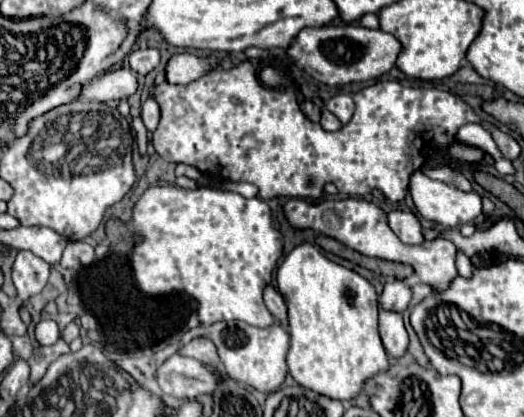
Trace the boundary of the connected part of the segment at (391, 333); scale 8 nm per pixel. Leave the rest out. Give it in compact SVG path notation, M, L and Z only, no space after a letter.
M379 306L379 332L389 356L401 356L407 350L409 336L399 312L385 310Z

